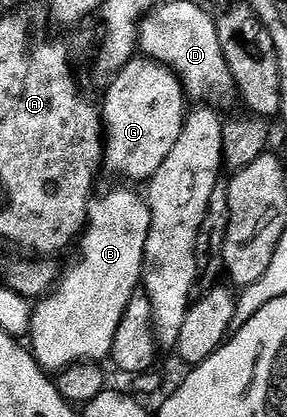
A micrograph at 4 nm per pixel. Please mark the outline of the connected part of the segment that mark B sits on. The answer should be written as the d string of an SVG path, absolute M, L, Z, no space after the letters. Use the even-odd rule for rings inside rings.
M114 189L95 200L88 214L88 228L81 234L83 261L61 274L54 288L34 305L28 348L43 370L57 375L70 365L102 363L112 351L120 319L142 279L144 247L150 230L150 207L145 196L130 189Z

